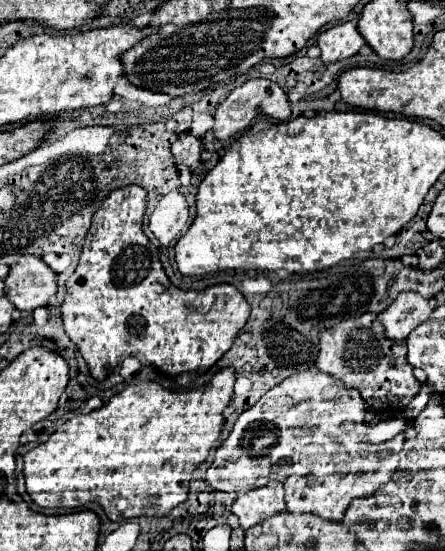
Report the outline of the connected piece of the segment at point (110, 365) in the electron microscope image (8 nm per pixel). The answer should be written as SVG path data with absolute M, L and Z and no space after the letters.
M123 186L113 190L93 214L79 266L65 284L67 294L61 306L63 328L79 348L95 380L105 380L127 356L135 356L145 366L157 368L175 378L181 386L187 386L231 348L237 332L245 326L251 308L243 294L231 284L215 284L203 292L185 292L173 286L161 266L159 252L151 252L151 242L143 232L145 208L147 192L141 186Z

